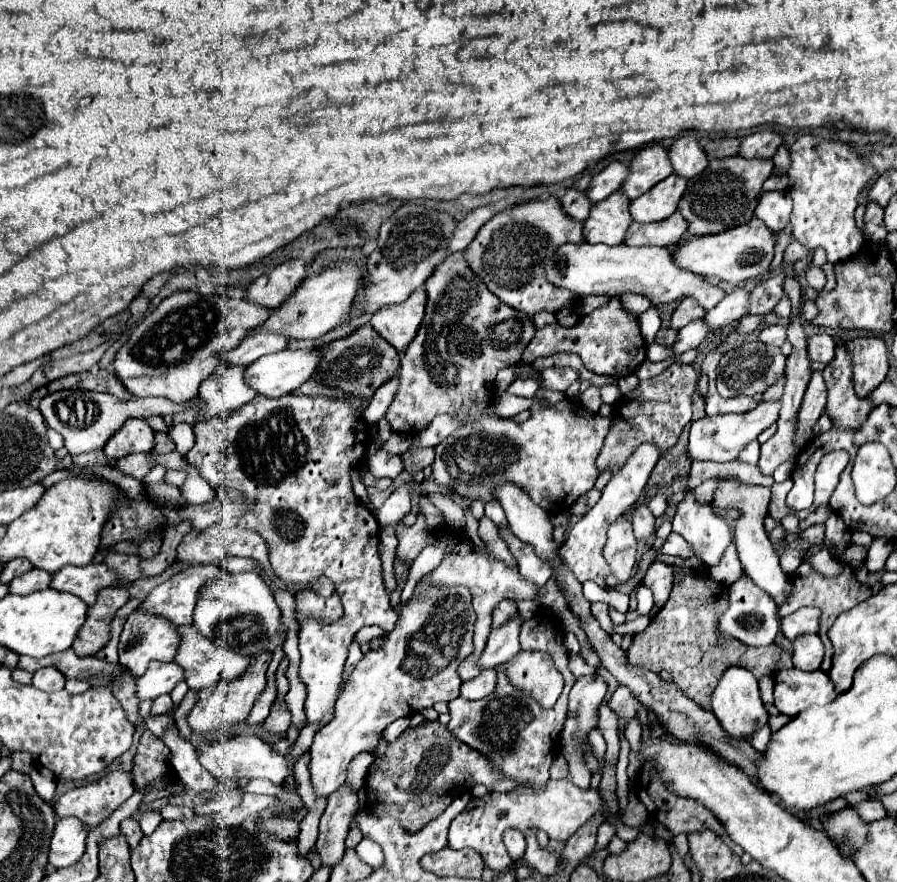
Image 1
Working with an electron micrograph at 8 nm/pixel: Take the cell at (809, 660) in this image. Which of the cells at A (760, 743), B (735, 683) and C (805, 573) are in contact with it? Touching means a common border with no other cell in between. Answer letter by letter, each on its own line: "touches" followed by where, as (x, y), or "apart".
A: apart
B: apart
C: touches (823, 649)

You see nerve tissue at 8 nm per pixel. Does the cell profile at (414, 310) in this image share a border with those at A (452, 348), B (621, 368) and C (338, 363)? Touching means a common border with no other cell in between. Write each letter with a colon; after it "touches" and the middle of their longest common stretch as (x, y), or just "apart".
A: touches (420, 321)
B: apart
C: touches (384, 338)

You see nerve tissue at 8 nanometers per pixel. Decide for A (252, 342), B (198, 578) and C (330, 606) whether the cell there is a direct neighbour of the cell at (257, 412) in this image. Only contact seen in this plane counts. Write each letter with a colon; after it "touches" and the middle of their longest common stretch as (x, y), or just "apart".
A: apart
B: apart
C: touches (335, 620)

